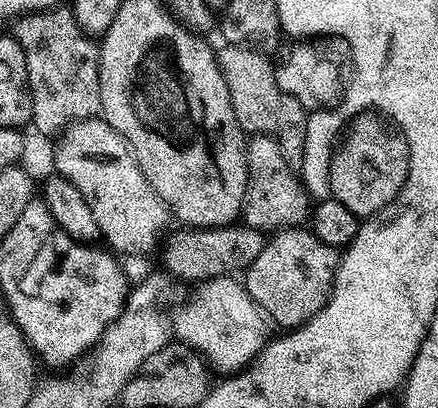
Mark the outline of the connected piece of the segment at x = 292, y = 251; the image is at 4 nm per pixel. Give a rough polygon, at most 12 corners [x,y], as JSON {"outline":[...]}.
{"outline":[[281,229],[246,293],[282,330],[330,299],[339,249]]}

